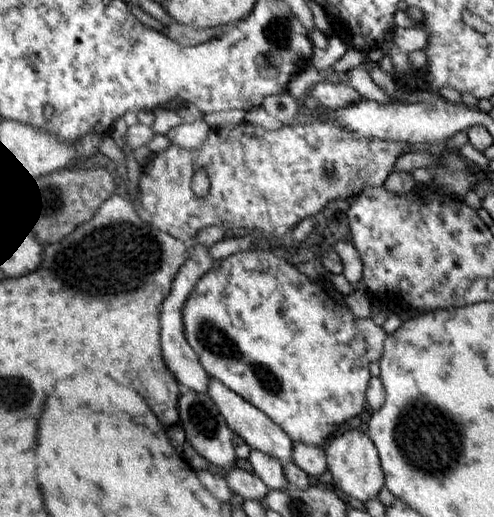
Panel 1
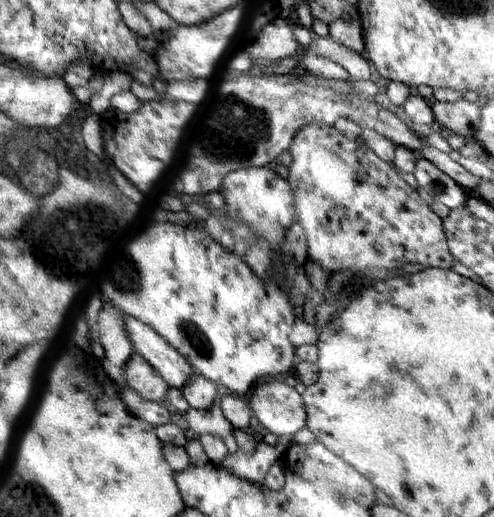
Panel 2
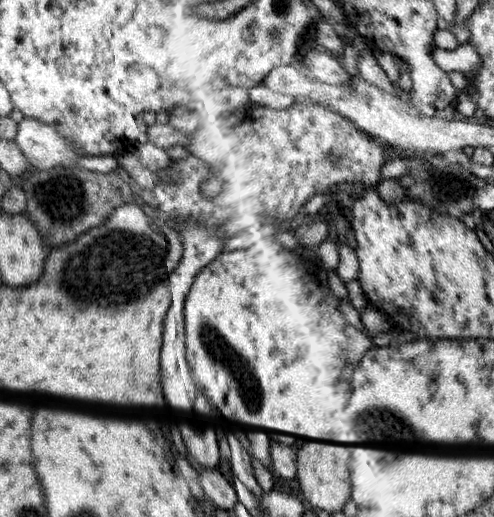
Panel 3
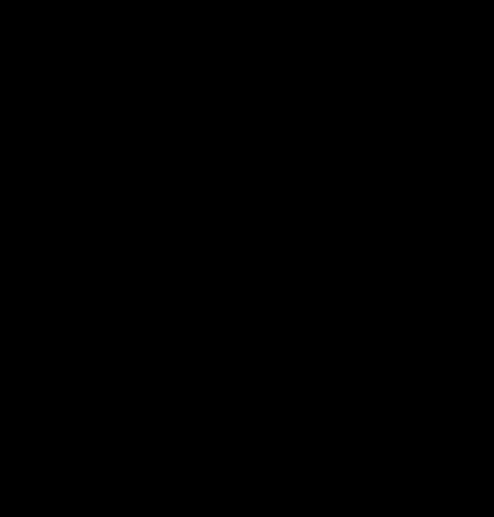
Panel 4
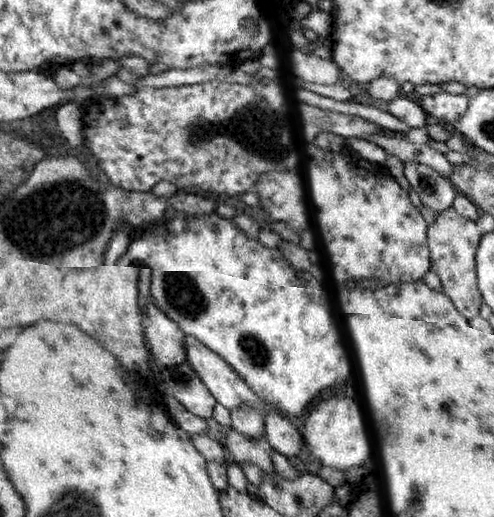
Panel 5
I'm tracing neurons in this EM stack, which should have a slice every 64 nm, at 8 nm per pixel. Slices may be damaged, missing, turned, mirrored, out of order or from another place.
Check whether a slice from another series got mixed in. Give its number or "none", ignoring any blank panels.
none

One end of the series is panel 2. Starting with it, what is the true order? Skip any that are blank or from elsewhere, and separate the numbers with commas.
2, 5, 1, 3

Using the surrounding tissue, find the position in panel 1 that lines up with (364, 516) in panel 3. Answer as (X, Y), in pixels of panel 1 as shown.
(403, 510)

